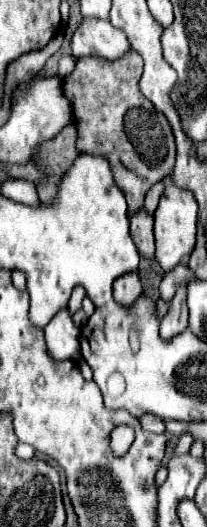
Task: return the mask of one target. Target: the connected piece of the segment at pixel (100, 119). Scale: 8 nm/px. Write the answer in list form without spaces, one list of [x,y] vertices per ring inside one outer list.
[[[136,52],[108,62],[100,58],[80,58],[70,76],[64,78],[64,94],[70,98],[78,126],[78,148],[84,154],[102,154],[108,158],[114,180],[126,194],[128,214],[136,214],[146,192],[172,176],[176,144],[166,116],[144,98],[138,88],[144,62]]]

